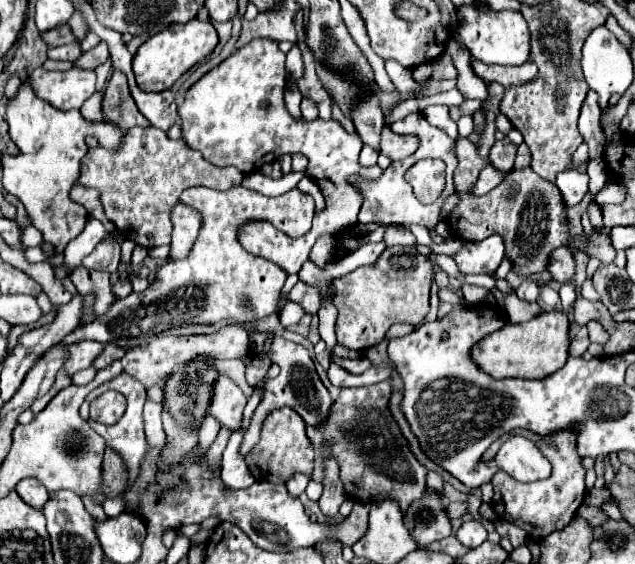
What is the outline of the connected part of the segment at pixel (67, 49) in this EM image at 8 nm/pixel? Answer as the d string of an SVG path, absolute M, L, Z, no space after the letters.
M75 43L75 45L63 45L63 47L55 47L55 49L49 49L47 51L49 59L69 59L69 61L79 59L81 53L83 51L81 51L79 43Z

